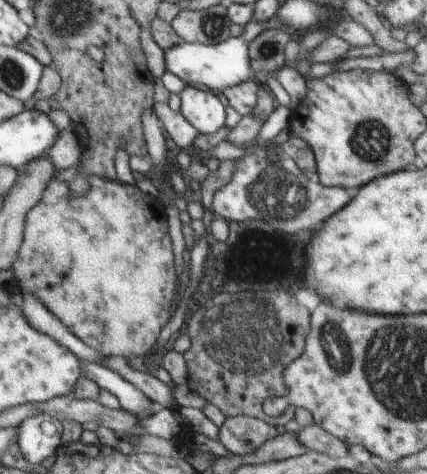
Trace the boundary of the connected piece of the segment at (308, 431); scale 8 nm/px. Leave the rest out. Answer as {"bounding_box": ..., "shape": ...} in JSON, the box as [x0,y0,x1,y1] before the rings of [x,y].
{"bounding_box":[296,423,349,458],"shape":[[[314,423],[301,428],[296,435],[297,440],[308,450],[326,453],[336,458],[346,457],[349,454],[348,445]]]}

